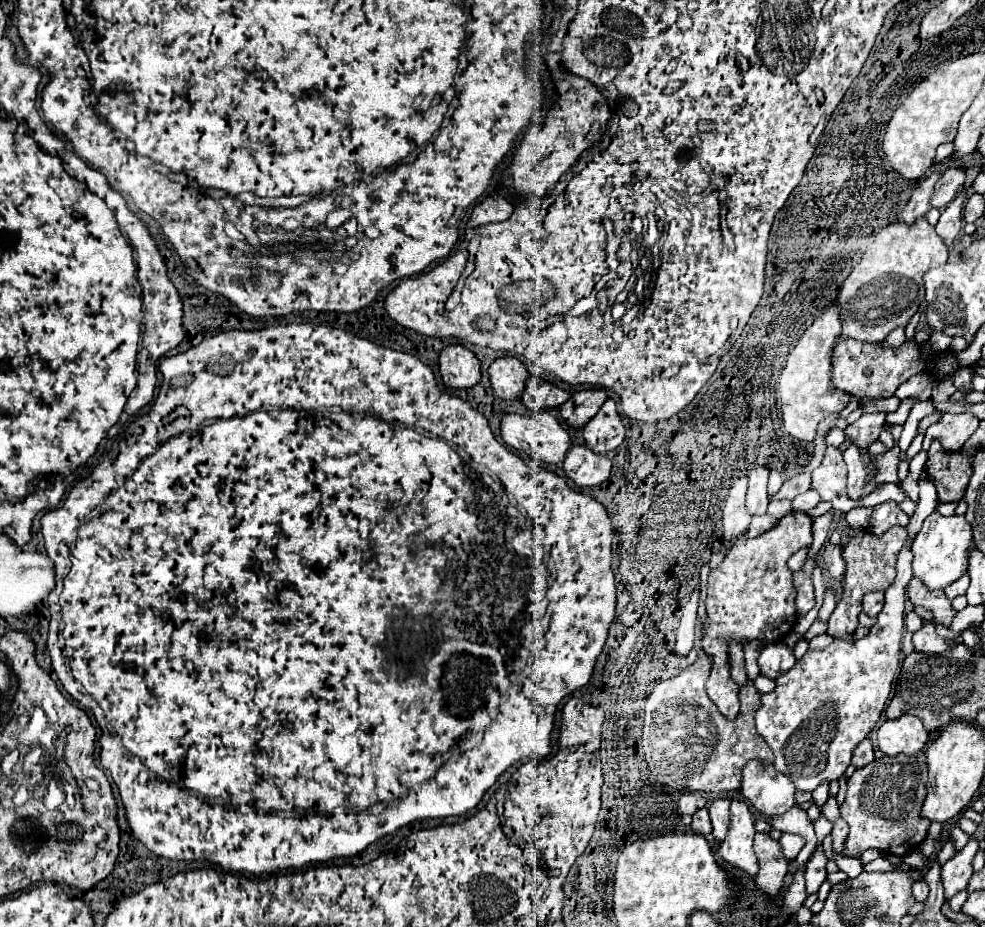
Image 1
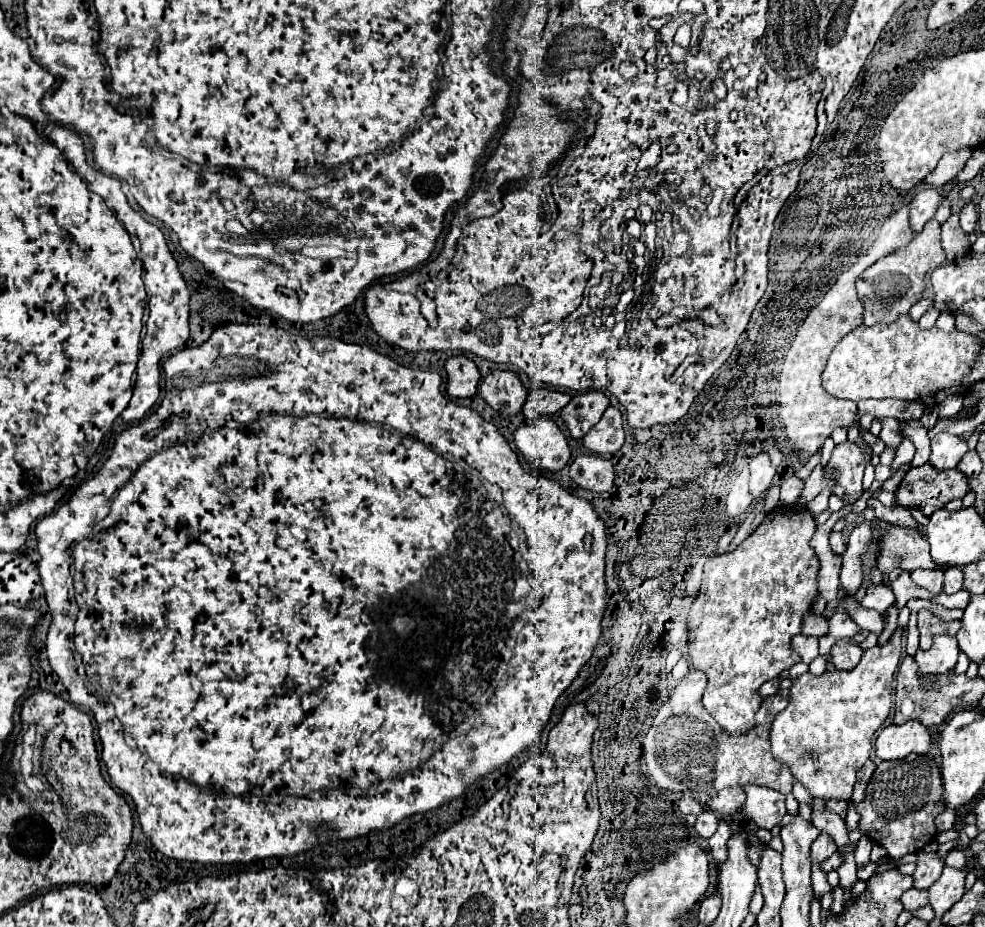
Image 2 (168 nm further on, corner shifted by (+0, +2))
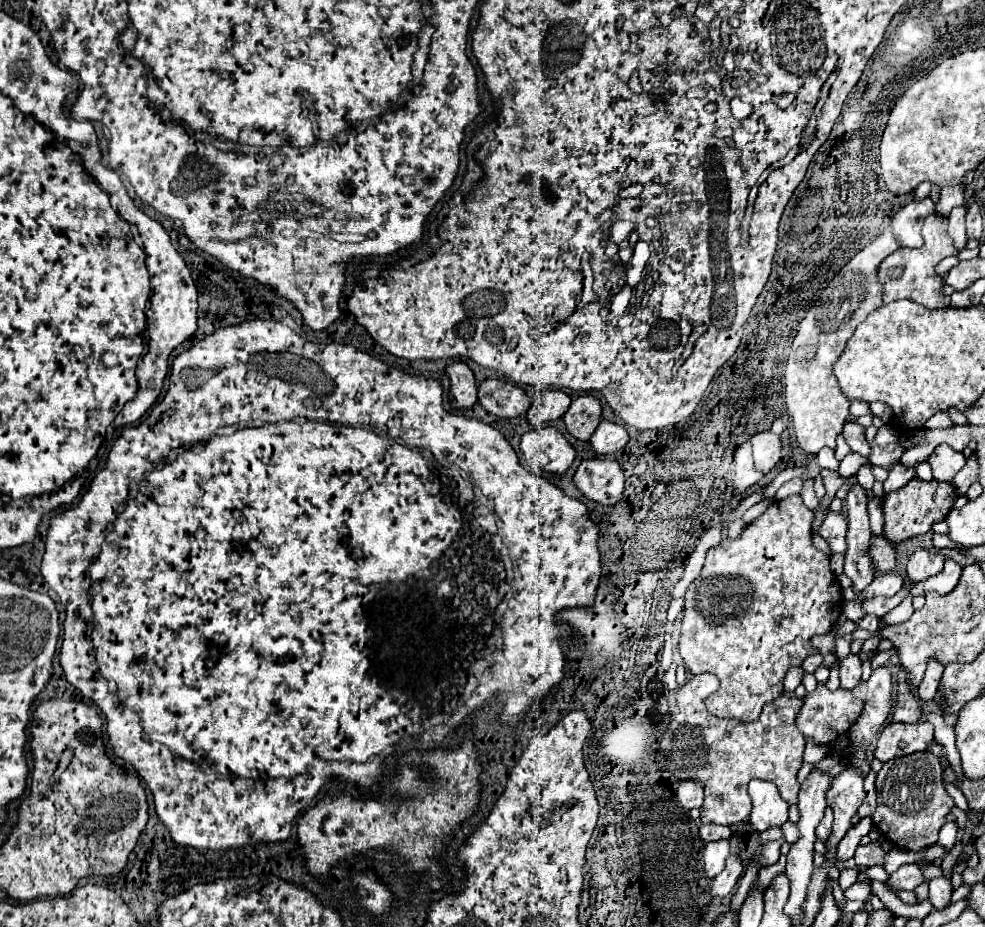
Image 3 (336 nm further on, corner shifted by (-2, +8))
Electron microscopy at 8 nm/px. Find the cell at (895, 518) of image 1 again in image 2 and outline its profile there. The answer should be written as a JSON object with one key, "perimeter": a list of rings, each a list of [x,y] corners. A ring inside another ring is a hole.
{"perimeter":[[[882,521],[878,523],[878,531],[882,533],[878,569],[884,575],[884,579],[888,579],[890,573],[896,571],[896,569],[900,569],[900,571],[914,571],[918,567],[922,567],[922,569],[938,569],[938,565],[934,565],[934,561],[930,561],[930,551],[928,551],[928,545],[926,545],[926,537],[920,535],[918,531],[888,525],[888,523],[882,523]]]}

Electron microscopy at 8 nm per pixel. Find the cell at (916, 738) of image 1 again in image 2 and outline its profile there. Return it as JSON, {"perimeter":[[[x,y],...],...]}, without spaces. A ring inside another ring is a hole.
{"perimeter":[[[918,721],[888,725],[876,739],[876,755],[880,759],[904,759],[910,753],[926,755],[930,739],[930,731]]]}

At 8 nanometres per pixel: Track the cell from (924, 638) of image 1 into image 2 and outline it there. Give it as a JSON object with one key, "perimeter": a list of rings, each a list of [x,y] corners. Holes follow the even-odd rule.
{"perimeter":[[[936,635],[934,643],[928,651],[918,649],[916,663],[920,677],[928,675],[946,675],[956,667],[958,661],[958,643],[956,637],[950,635]]]}

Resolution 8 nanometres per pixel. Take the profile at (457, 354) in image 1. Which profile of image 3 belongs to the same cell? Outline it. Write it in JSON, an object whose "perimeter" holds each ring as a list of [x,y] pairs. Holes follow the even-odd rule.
{"perimeter":[[[464,361],[450,363],[446,367],[450,377],[450,403],[454,409],[466,409],[476,403],[476,379],[472,369]]]}

